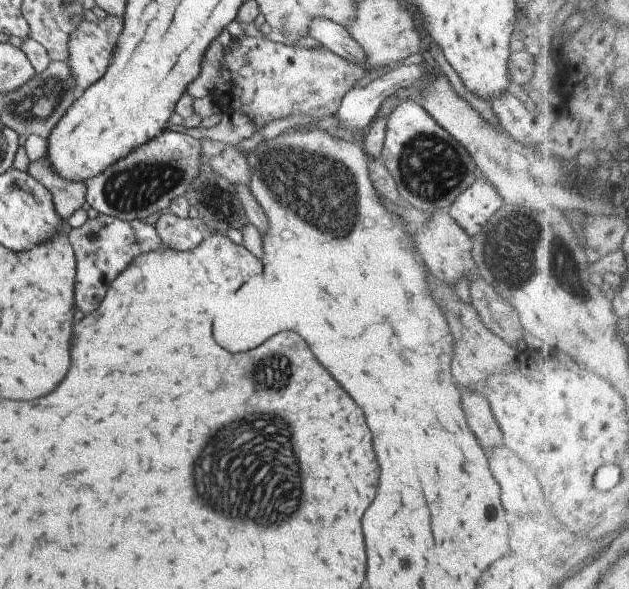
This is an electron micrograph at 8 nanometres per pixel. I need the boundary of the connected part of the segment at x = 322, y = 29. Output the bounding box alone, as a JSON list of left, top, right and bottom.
[309,18,367,66]

